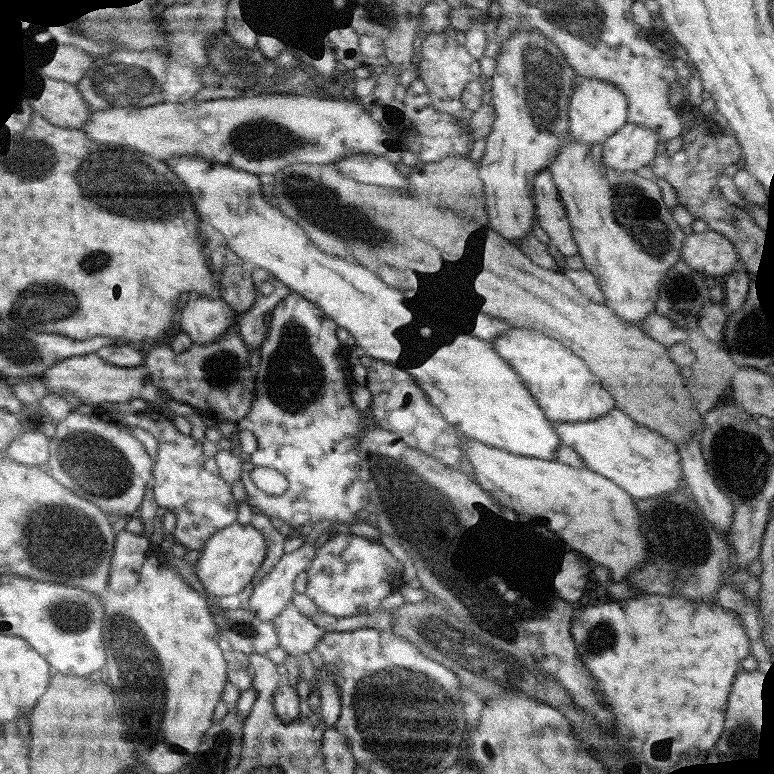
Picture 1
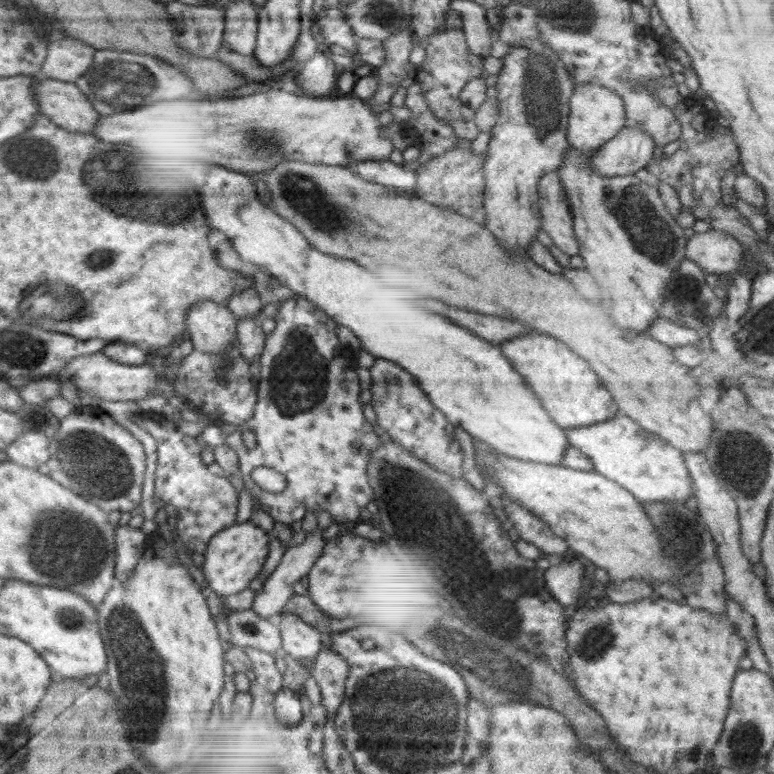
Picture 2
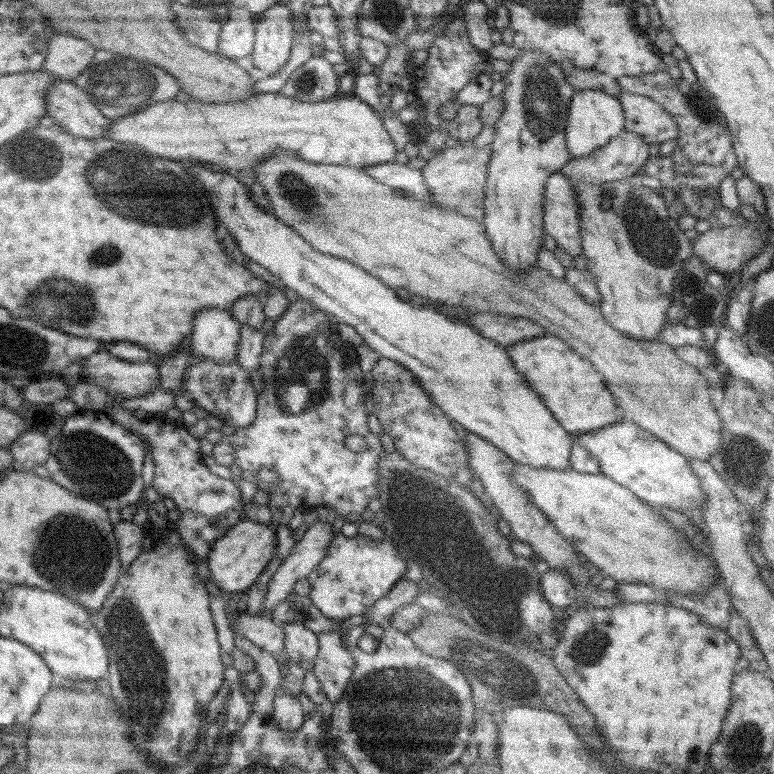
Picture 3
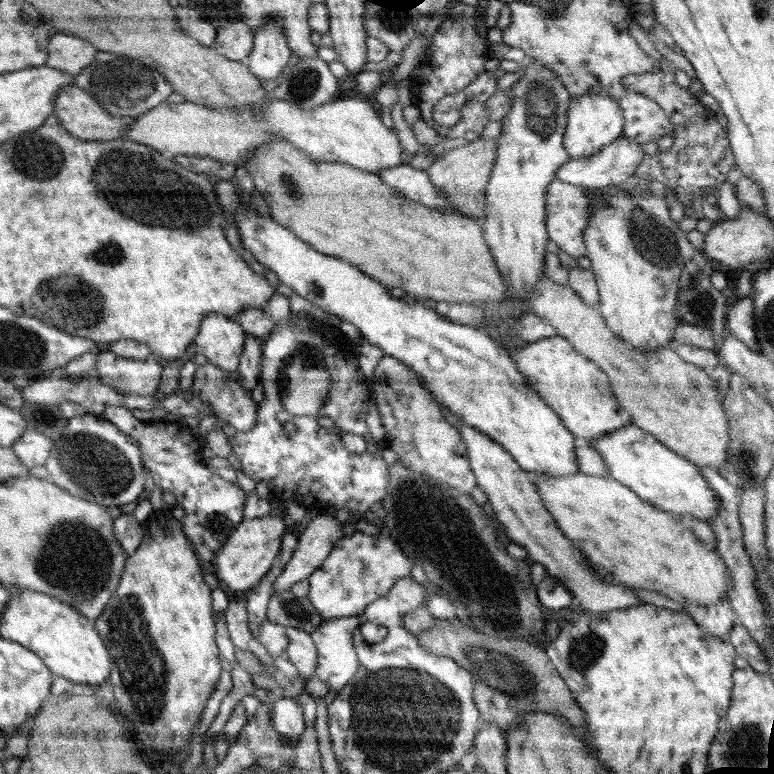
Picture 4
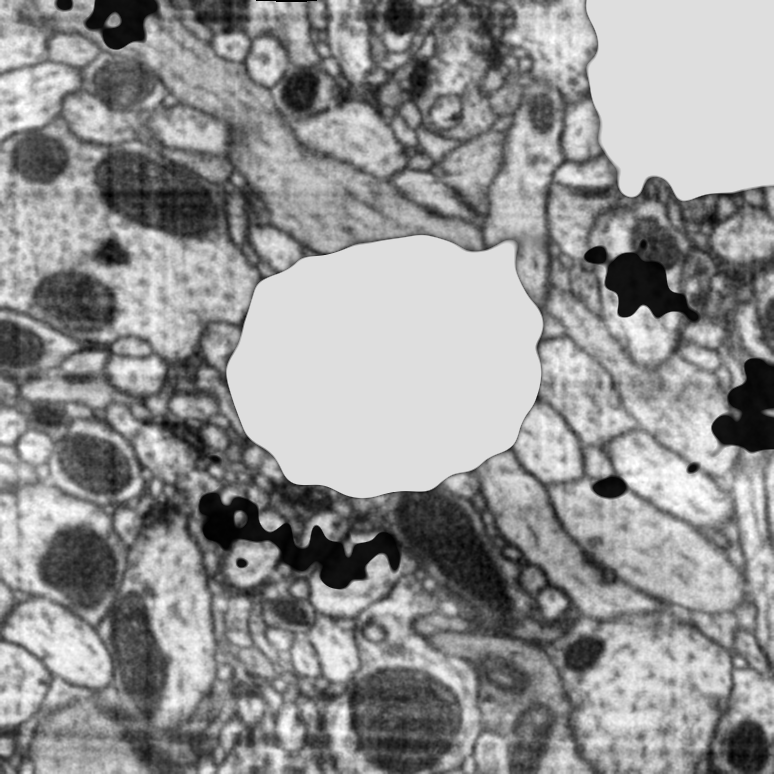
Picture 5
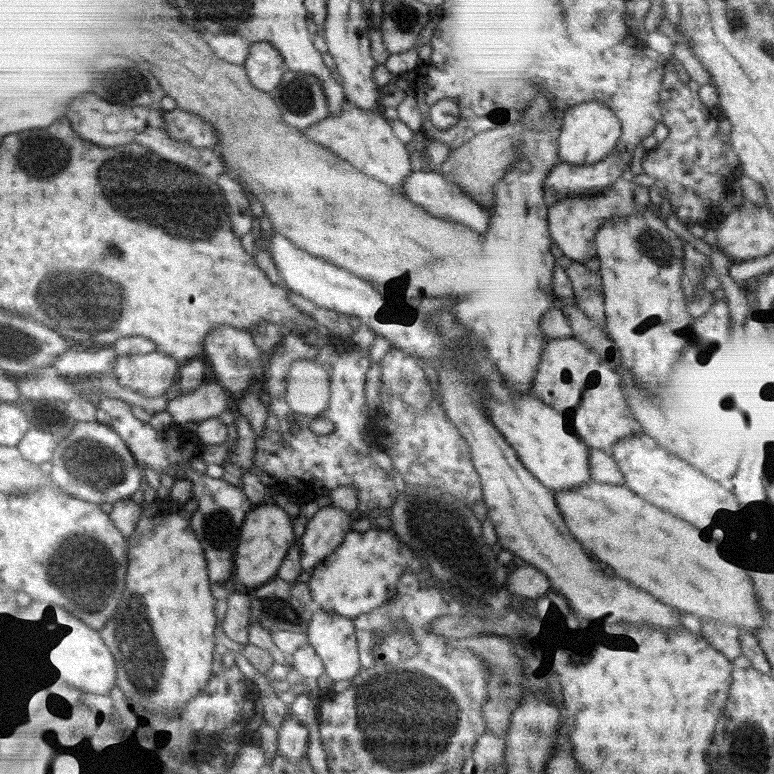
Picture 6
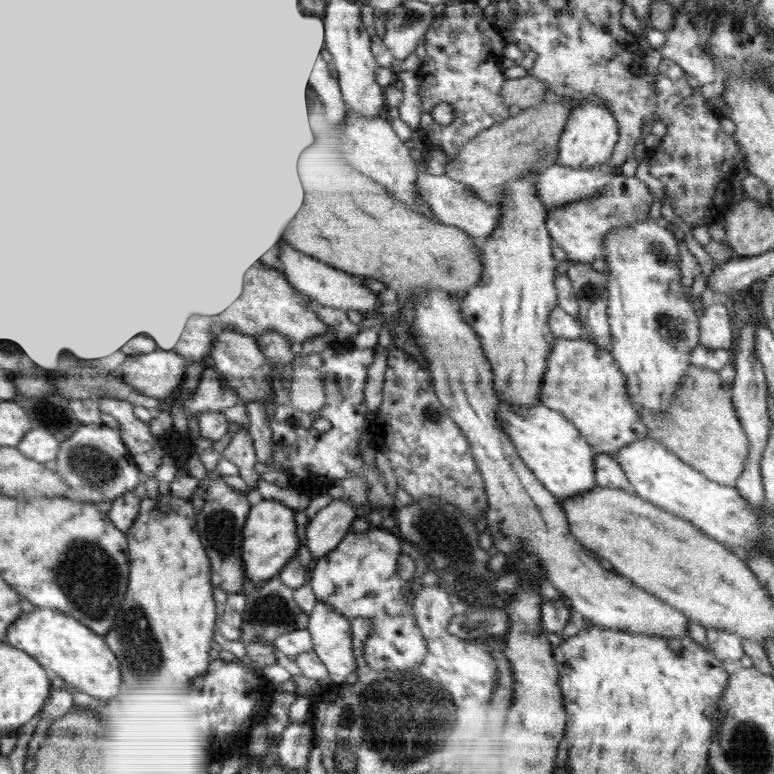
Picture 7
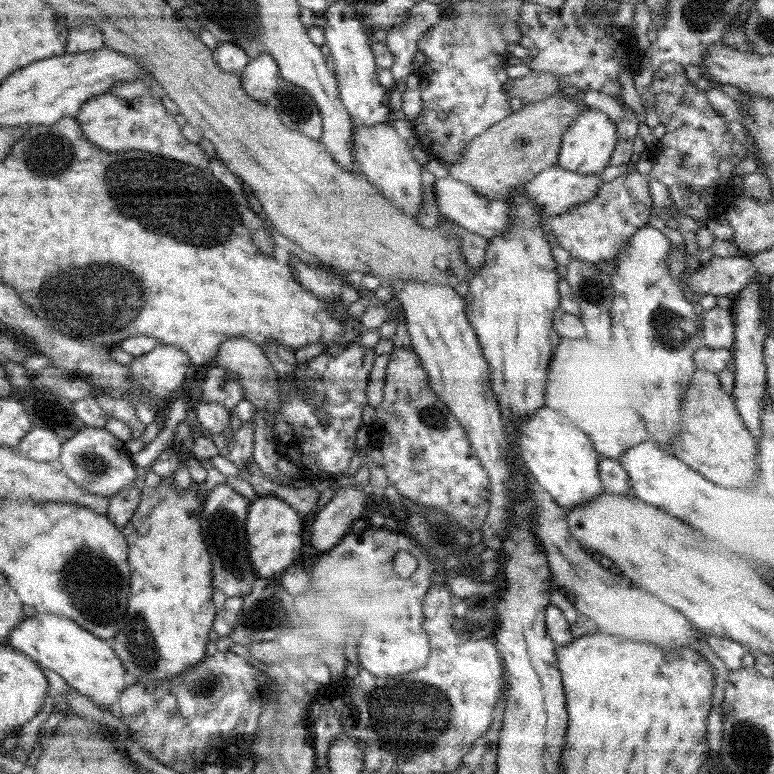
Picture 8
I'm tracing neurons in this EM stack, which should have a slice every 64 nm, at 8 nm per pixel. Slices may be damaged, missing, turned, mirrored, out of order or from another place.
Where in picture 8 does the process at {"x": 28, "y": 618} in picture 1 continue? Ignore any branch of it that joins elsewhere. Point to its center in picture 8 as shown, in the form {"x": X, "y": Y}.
{"x": 88, "y": 663}

